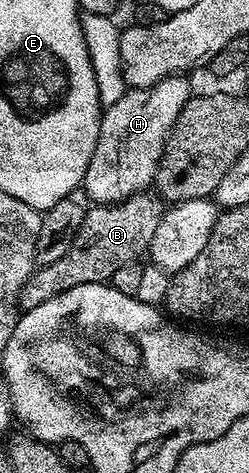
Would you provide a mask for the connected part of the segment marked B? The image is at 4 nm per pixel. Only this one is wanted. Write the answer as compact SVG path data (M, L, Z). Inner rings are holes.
M143 191L132 194L128 200L120 201L117 205L91 204L76 239L72 239L72 247L68 247L68 251L64 255L60 255L60 259L56 259L56 263L48 263L35 268L28 283L24 283L22 294L18 297L19 306L23 310L40 307L40 303L48 303L48 299L56 299L56 295L64 295L64 291L72 291L72 287L80 287L84 283L109 282L120 267L127 266L133 261L141 262L150 252L152 234L155 233L156 223L160 223L164 212L163 206L158 206L149 197L150 195L149 192Z

